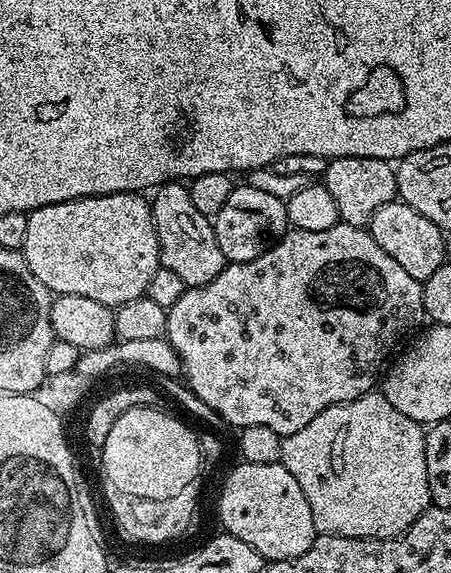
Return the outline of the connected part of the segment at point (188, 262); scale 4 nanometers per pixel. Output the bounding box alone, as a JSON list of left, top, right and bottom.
[151,181,226,287]

